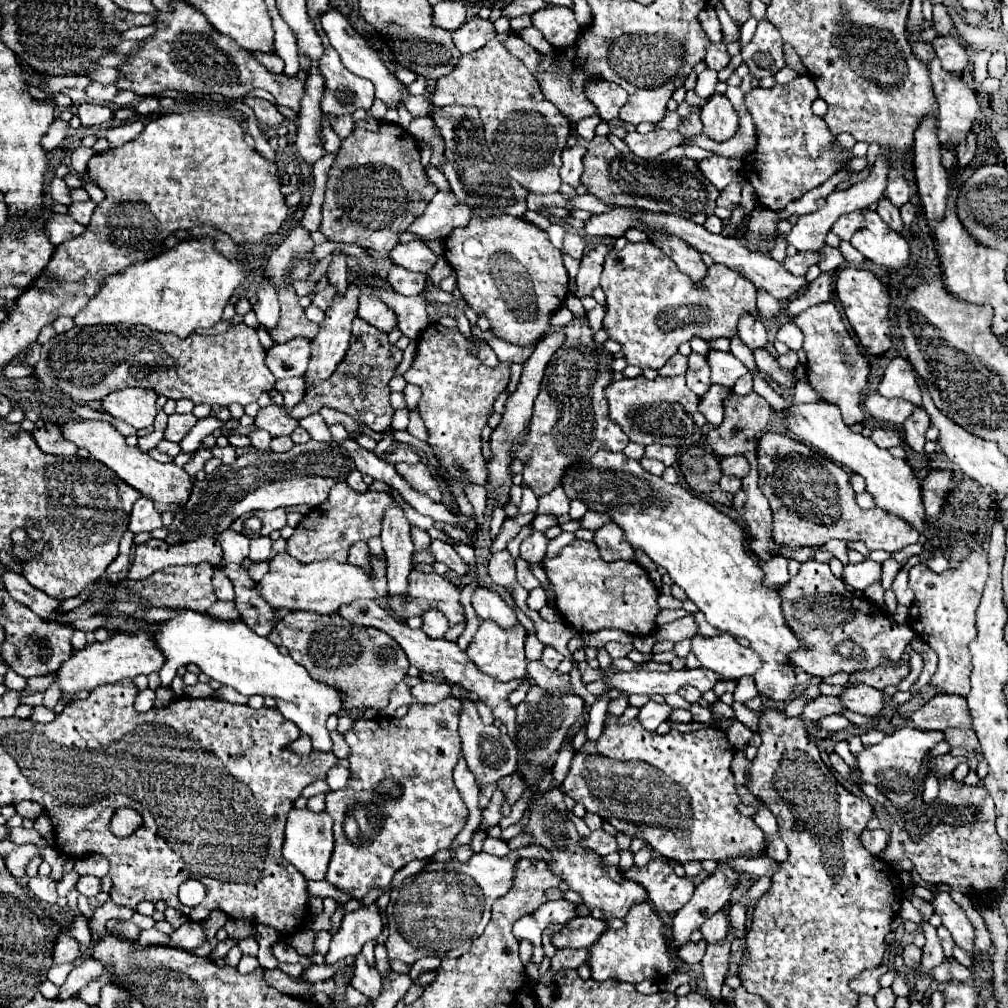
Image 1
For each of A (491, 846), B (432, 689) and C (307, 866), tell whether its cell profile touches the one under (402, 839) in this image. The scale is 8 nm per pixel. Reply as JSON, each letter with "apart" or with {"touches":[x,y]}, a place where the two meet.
{"A":"apart","B":{"touches":[434,703]},"C":{"touches":[333,842]}}

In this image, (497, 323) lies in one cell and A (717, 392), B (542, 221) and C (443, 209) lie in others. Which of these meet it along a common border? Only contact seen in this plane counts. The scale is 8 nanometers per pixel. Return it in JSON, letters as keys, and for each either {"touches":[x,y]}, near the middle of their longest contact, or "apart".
{"A":"apart","B":{"touches":[533,224]},"C":{"touches":[458,227]}}

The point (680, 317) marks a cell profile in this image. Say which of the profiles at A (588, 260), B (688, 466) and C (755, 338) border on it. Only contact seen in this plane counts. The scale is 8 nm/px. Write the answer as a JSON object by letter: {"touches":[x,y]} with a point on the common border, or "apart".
{"A":{"touches":[602,267]},"B":"apart","C":{"touches":[739,318]}}

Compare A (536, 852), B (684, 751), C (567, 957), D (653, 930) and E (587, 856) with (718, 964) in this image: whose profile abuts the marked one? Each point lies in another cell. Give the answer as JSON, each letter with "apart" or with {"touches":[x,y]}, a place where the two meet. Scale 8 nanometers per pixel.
{"A":"apart","B":"apart","C":"apart","D":"apart","E":"apart"}

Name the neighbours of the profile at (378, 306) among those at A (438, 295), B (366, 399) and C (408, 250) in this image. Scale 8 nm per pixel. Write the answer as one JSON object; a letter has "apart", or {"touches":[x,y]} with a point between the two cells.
{"A":"apart","B":{"touches":[371,324]},"C":"apart"}

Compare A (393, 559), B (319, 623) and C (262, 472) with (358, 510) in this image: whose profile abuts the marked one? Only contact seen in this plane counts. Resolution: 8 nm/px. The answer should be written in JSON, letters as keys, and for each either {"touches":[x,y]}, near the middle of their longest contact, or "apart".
{"A":{"touches":[382,517]},"B":"apart","C":{"touches":[328,494]}}

